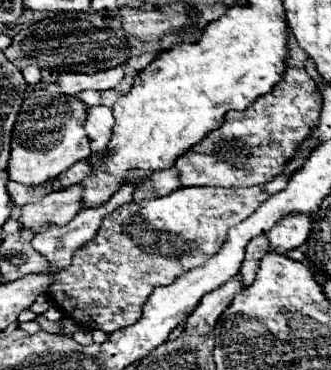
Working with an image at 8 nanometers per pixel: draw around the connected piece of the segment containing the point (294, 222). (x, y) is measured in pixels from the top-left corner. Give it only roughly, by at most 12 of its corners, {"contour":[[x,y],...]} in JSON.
{"contour":[[288,215],[266,237],[286,255],[306,245],[308,215]]}

